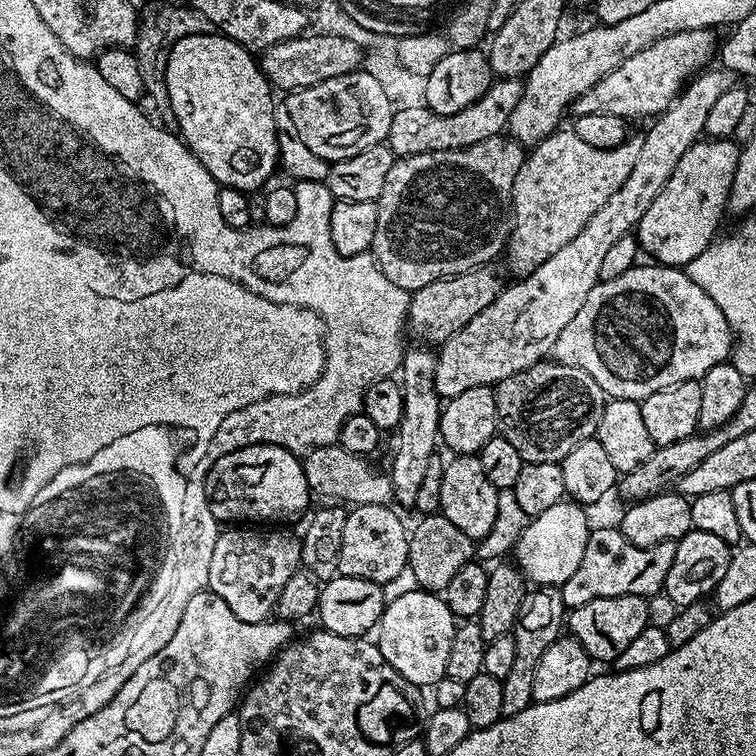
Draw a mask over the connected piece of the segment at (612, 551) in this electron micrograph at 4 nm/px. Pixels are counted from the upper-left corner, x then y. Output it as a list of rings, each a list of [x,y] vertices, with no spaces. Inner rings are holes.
[[[593,527],[578,570],[575,570],[564,584],[559,585],[565,609],[571,610],[586,602],[594,602],[594,598],[614,598],[622,594],[655,597],[655,592],[659,593],[663,589],[666,574],[670,574],[675,549],[674,540],[658,542],[658,546],[643,548],[634,546],[634,542],[627,540],[619,527]]]

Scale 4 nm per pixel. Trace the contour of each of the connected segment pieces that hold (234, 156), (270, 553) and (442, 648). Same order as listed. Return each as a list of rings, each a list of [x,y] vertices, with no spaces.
[[[187,36],[179,40],[168,52],[164,81],[168,91],[166,104],[179,135],[198,158],[198,162],[206,166],[217,185],[237,188],[249,194],[263,189],[269,183],[267,180],[278,172],[282,141],[276,137],[278,104],[272,101],[274,89],[265,78],[264,71],[260,69],[257,57],[249,49],[226,36]]]
[[[228,526],[216,536],[214,555],[210,557],[208,588],[242,622],[262,622],[275,613],[276,603],[292,575],[301,567],[299,535],[267,532],[264,526]]]
[[[411,591],[385,603],[378,625],[378,643],[382,658],[386,658],[394,670],[398,670],[407,681],[428,688],[445,677],[446,659],[458,624],[444,599],[437,593]]]

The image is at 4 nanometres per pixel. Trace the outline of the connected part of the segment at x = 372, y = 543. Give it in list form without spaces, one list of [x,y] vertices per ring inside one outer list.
[[[355,505],[342,529],[342,550],[338,554],[338,573],[350,578],[366,578],[381,586],[405,575],[408,567],[409,529],[396,517],[395,507]]]

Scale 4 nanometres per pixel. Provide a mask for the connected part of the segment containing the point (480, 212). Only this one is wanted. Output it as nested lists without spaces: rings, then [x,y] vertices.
[[[501,134],[462,150],[399,157],[394,166],[390,166],[386,186],[382,186],[382,194],[374,202],[378,210],[378,226],[374,226],[374,242],[370,251],[382,274],[386,274],[394,286],[402,286],[402,290],[411,294],[422,286],[430,286],[430,282],[491,265],[491,260],[505,251],[512,235],[512,187],[525,155],[521,144]]]

